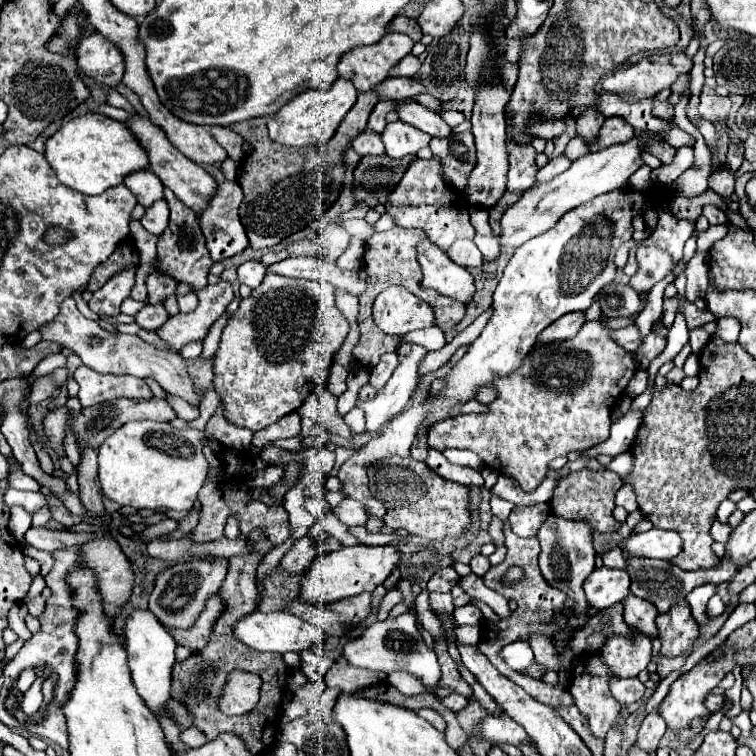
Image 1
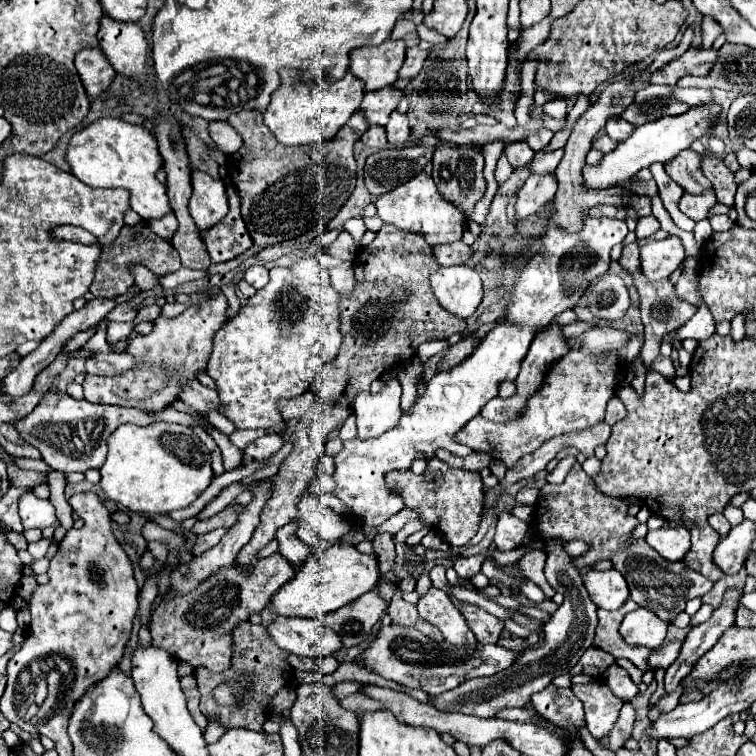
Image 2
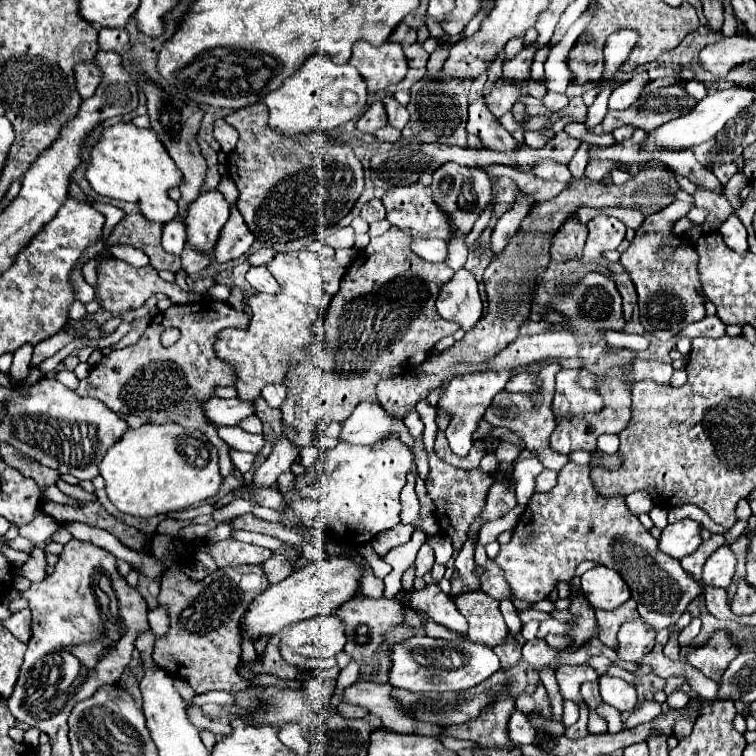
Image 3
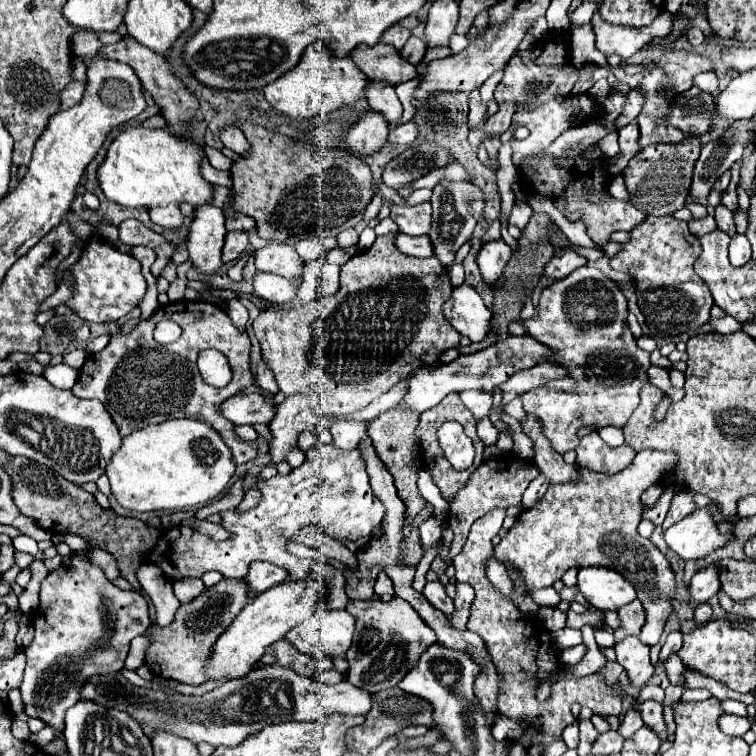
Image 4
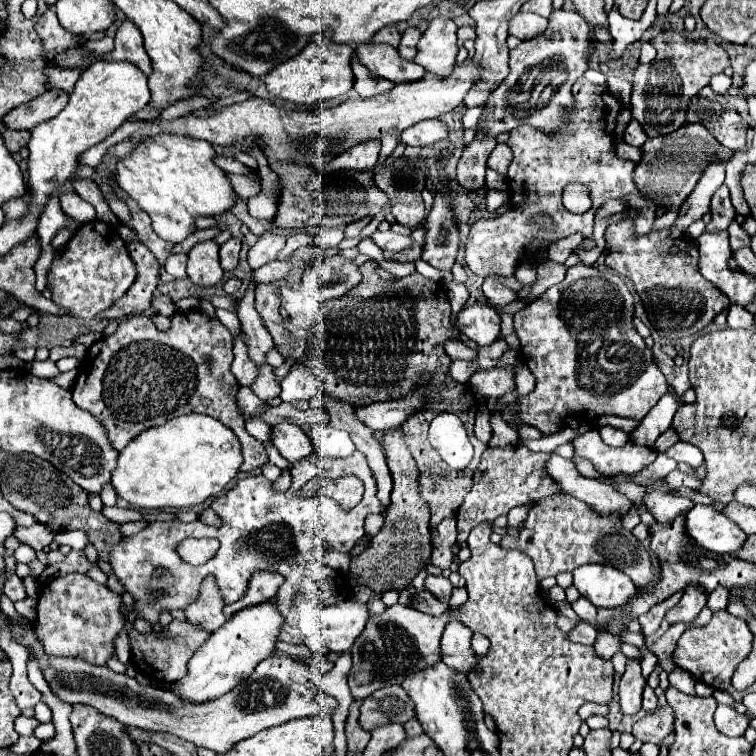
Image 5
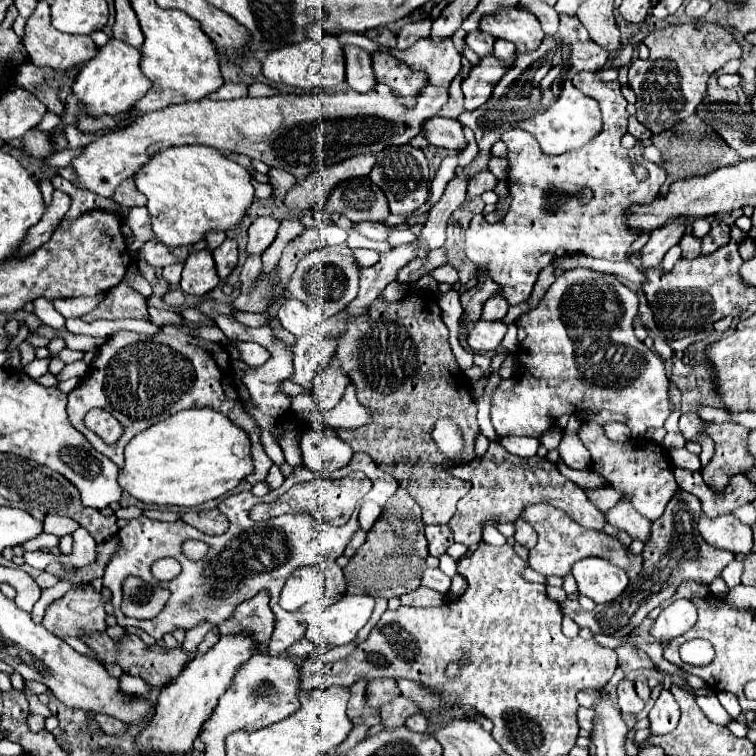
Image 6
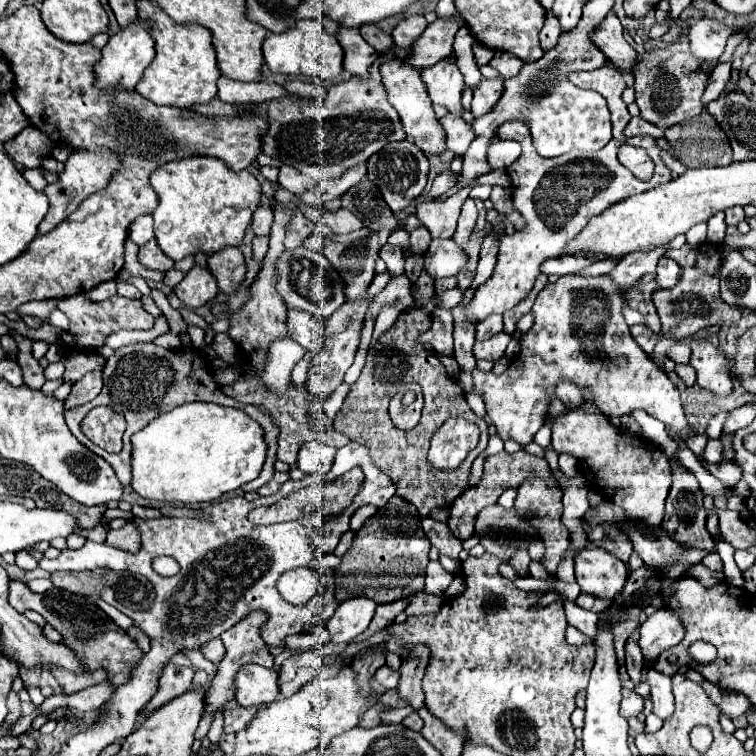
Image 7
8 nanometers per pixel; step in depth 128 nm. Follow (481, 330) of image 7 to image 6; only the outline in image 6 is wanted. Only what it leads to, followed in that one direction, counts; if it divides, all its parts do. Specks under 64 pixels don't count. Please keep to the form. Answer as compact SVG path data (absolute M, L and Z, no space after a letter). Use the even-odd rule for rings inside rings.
M494 294L484 302L482 316L484 316L484 320L502 320L506 316L506 312L508 312L508 302L504 300L504 296Z

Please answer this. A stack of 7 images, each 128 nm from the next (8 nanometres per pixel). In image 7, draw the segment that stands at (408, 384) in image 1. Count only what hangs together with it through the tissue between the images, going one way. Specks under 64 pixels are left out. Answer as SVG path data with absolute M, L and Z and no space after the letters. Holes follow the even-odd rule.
M324 442L302 444L302 448L298 452L296 466L304 474L326 474L326 472L330 472L330 468L334 464L336 452L338 452L338 448L328 446Z

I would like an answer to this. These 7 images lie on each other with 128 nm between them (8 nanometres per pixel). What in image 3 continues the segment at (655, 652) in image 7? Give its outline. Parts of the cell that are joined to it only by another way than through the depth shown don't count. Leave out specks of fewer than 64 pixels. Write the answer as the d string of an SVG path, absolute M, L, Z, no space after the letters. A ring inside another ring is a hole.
M728 544L720 546L704 564L704 582L718 588L728 588L736 570L736 556Z

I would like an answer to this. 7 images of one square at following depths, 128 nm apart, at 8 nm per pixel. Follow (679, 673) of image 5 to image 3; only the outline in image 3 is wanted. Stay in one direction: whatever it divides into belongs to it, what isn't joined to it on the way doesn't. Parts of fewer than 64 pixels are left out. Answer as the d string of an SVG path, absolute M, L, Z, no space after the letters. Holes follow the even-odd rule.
M674 630L669 637L667 644L663 649L663 653L672 660L678 660L680 658L680 648L678 646L678 630Z

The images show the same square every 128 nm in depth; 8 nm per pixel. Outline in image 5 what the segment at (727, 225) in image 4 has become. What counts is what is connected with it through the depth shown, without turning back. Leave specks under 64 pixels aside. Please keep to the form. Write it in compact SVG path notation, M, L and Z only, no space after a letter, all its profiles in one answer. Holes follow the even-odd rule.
M736 220L730 222L728 234L730 234L730 246L732 246L732 250L738 250L738 248L750 244L750 236L742 230L742 226L740 226Z

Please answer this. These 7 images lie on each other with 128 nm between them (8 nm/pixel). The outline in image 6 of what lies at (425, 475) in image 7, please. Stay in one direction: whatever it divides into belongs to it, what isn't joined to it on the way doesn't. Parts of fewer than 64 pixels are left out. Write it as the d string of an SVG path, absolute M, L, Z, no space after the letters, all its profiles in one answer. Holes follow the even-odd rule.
M416 290L406 292L406 296L396 302L388 302L380 294L376 298L376 304L368 308L368 316L366 312L362 312L360 316L356 316L356 320L348 320L348 330L344 332L344 336L338 338L338 348L334 358L340 362L340 368L356 386L358 402L366 406L372 412L372 416L376 416L376 442L364 442L362 452L368 452L368 456L386 474L400 478L402 484L414 478L412 466L416 466L418 462L436 460L436 446L430 442L430 430L434 428L434 422L440 416L454 420L462 430L462 436L466 440L464 460L470 462L476 458L474 440L480 428L476 422L476 404L472 400L472 386L460 374L460 366L452 354L452 348L448 346L450 346L448 328L442 320L442 310L438 306L438 300L432 294L416 292Z

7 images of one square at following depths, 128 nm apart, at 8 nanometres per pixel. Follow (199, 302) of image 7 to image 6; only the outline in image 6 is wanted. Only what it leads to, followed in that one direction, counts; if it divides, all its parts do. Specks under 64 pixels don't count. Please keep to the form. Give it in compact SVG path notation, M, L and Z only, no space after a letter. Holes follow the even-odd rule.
M200 250L200 252L188 254L188 258L184 262L182 282L180 282L180 288L186 294L204 296L212 288L216 288L218 282L220 282L220 278L218 278L218 272L216 272L212 252Z

